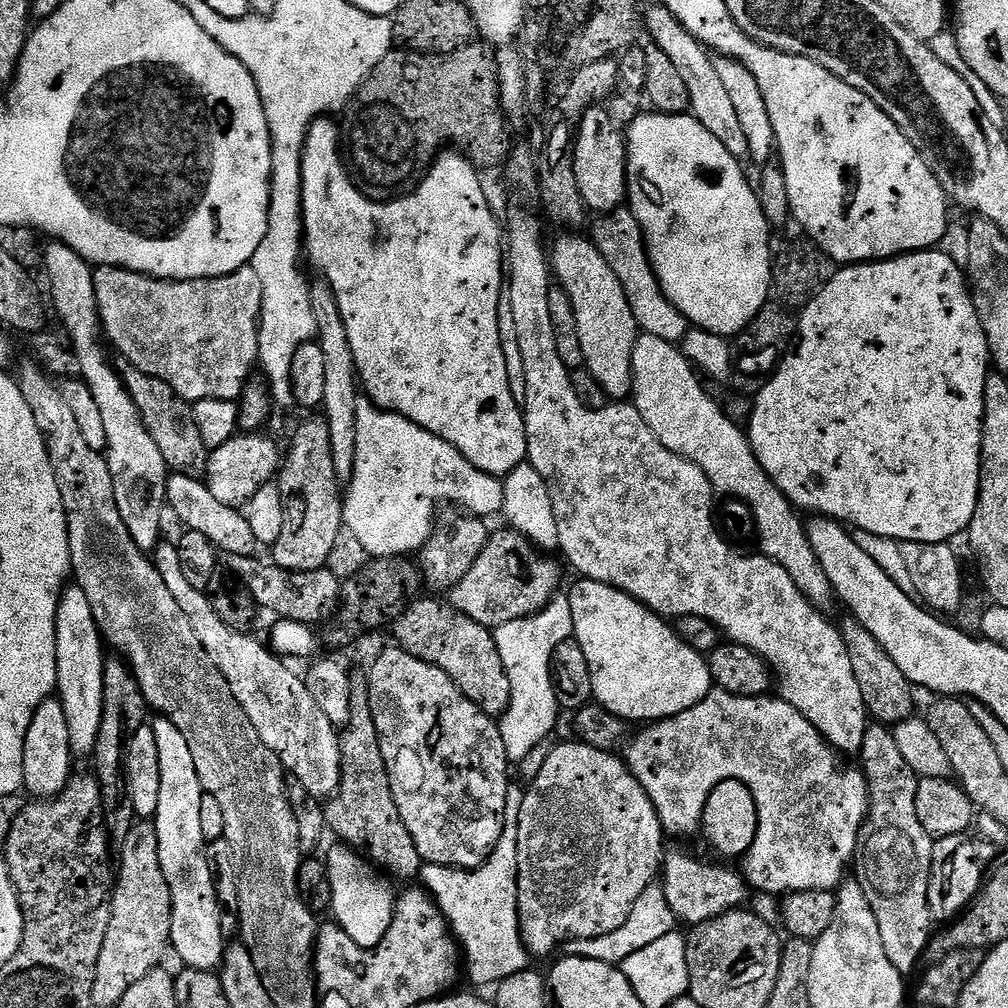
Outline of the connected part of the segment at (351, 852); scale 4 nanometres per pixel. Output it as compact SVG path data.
M336 846L326 855L328 873L330 874L330 890L332 891L332 906L330 909L335 923L358 946L363 948L377 948L386 938L386 930L396 913L397 893L392 893L393 881L387 875L381 874L355 848Z

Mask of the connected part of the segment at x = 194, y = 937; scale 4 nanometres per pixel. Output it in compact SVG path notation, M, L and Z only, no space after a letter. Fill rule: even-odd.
M154 720L150 726L154 730L154 743L158 745L158 774L162 774L154 823L158 834L158 860L162 874L166 874L166 886L170 886L170 948L184 968L210 972L219 969L224 962L226 937L222 934L216 878L212 875L208 844L202 834L202 798L206 793L198 778L198 766L194 766L194 754L190 754L190 742L186 742L182 730L169 720Z

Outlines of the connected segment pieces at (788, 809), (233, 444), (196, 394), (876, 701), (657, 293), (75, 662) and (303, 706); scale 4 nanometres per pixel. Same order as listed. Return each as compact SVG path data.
M713 690L709 692L706 699L698 702L690 710L686 710L677 716L671 716L669 720L657 720L641 728L644 729L633 740L631 737L627 741L626 749L628 748L628 756L626 755L626 763L634 774L634 778L638 778L642 790L646 790L650 802L654 802L654 810L658 814L661 826L669 837L688 836L691 832L699 833L701 831L704 823L706 802L710 798L712 791L722 782L727 780L753 782L752 780L756 780L754 791L756 793L756 805L760 808L760 825L758 826L758 834L751 850L746 853L742 860L742 863L744 863L743 879L753 889L756 887L760 892L780 892L779 894L805 892L806 890L826 890L831 892L839 889L840 885L844 883L846 879L844 871L847 868L849 871L857 859L860 847L860 832L863 830L868 818L868 778L859 767L856 767L857 769L840 768L841 757L836 749L824 739L823 734L803 714L798 710L794 710L794 706L790 706L785 700L781 700L772 694L735 696L729 692Z
M237 434L230 442L211 449L208 453L206 483L210 494L218 502L231 508L243 509L258 494L263 484L269 483L282 467L282 448L265 434Z
M250 266L234 270L228 276L218 278L198 278L197 280L158 280L155 276L143 276L140 272L128 272L125 268L97 267L94 272L94 294L96 305L100 311L100 323L107 343L120 351L119 355L133 364L142 374L150 374L162 382L166 382L186 402L218 398L219 400L239 401L242 390L253 375L252 367L257 367L260 359L258 334L260 333L260 311L262 310L262 281Z
M848 618L845 624L842 624L846 650L850 654L850 666L854 666L854 678L858 678L858 686L862 689L862 698L864 705L868 708L869 717L873 721L879 722L885 726L895 726L901 724L903 720L913 719L916 708L916 700L912 697L914 686L898 670L894 658L882 650L882 646L860 625L855 618Z
M621 206L615 212L609 212L593 226L590 239L597 250L610 262L610 270L618 274L618 282L622 282L622 290L626 290L626 298L630 302L630 310L636 319L637 329L643 335L662 338L666 342L679 345L690 331L688 319L680 313L666 298L662 286L652 269L648 257L648 248L644 244L644 235L638 226L638 218L634 218L631 208Z
M68 586L60 597L60 614L56 618L56 657L58 674L56 692L70 726L70 746L73 757L91 757L96 750L98 726L102 726L102 682L106 641L96 625L94 610L86 602L86 594L77 586Z
M175 543L157 544L154 563L158 574L162 574L162 582L166 582L170 594L174 594L186 618L190 618L190 626L194 626L194 634L198 634L202 650L206 650L210 662L218 666L234 698L238 698L238 706L242 706L242 710L246 710L246 718L254 722L258 738L262 738L262 742L266 742L266 746L274 750L285 773L298 778L298 782L302 782L302 786L306 786L306 790L310 790L314 797L335 796L342 774L338 728L330 722L330 718L326 718L326 714L322 714L322 706L314 702L307 683L301 677L299 680L275 652L265 645L264 649L255 640L255 635L230 630L230 626L226 626L226 622L218 618L207 591L190 586L190 582L184 577Z

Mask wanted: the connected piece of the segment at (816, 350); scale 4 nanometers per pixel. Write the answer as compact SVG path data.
M939 250L906 252L891 260L873 260L867 264L841 267L817 296L803 305L798 316L798 339L780 361L775 372L763 381L764 389L754 396L752 420L746 435L766 474L797 509L808 514L829 516L853 529L870 530L897 542L947 544L955 536L967 533L978 506L980 493L980 455L984 426L986 378L990 375L988 342L972 301L972 290L962 269Z

